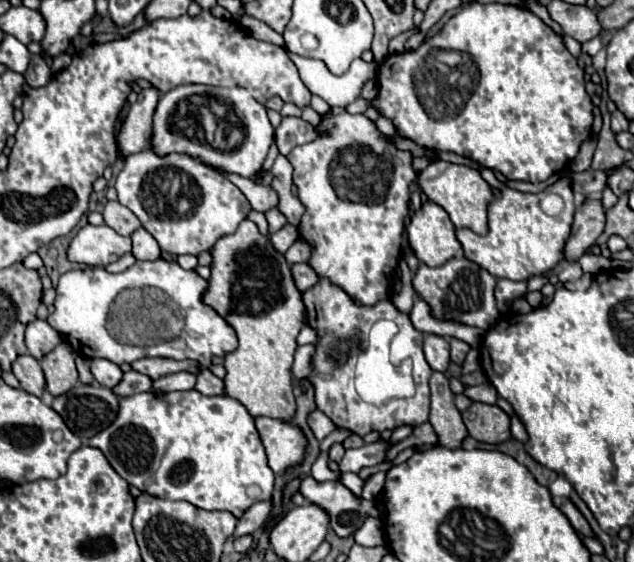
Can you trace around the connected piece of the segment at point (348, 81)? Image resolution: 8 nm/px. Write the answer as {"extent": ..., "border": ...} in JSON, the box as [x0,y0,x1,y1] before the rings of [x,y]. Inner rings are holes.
{"extent":[290,55,378,109],"border":[[[290,55],[300,71],[302,83],[312,95],[322,97],[330,107],[344,109],[348,103],[360,97],[360,91],[368,79],[376,79],[378,67],[364,63],[362,59],[352,61],[350,69],[344,75],[332,75],[326,65],[318,59]]]}

